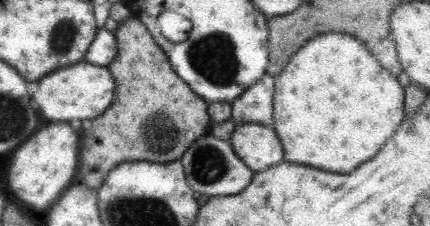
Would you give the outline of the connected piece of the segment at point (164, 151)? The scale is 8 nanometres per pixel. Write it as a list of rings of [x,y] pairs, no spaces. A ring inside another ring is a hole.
[[[131,17],[117,21],[114,37],[117,53],[106,68],[117,83],[115,99],[101,117],[91,121],[91,133],[79,137],[77,171],[81,173],[81,181],[95,191],[117,163],[169,163],[178,160],[191,143],[209,132],[211,126],[207,115],[208,102],[193,95],[193,91],[171,71],[167,56],[143,23]]]

